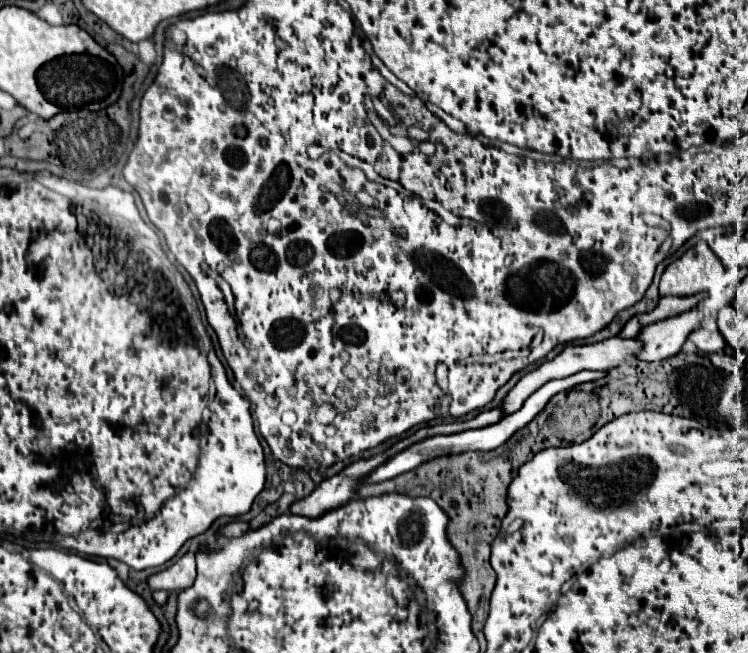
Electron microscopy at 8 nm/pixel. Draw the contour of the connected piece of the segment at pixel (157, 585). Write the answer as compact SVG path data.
M187 552L179 562L175 562L167 570L161 570L161 572L149 576L147 586L151 592L167 590L171 594L171 592L179 592L179 590L191 586L193 580L195 580L195 556L193 556L193 552Z

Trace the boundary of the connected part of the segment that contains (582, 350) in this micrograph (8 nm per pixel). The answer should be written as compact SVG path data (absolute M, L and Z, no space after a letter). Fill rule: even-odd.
M607 338L607 340L601 340L597 344L579 344L579 346L567 346L559 356L555 356L553 360L547 360L545 364L541 364L537 370L525 374L517 384L515 388L505 396L503 400L503 410L505 414L511 414L515 410L521 408L523 400L535 392L541 384L553 380L553 378L565 378L565 376L571 376L575 372L581 372L581 370L601 370L601 372L607 372L615 366L619 366L621 362L625 362L627 358L633 358L635 352L639 352L639 342L637 340L623 340L623 338Z

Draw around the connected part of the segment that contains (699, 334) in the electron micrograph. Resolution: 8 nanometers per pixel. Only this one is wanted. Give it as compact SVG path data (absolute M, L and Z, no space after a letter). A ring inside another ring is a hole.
M703 328L691 332L689 340L705 354L721 352L725 348L725 338L719 332L709 332L709 330L703 330Z

